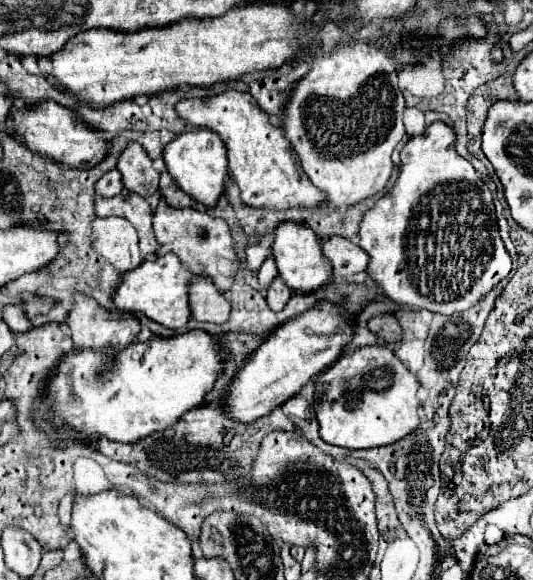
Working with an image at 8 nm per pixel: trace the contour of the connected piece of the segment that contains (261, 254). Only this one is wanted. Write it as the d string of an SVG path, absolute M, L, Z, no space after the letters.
M253 244L247 248L247 266L251 270L257 270L267 256L271 256L273 250L269 248L269 244Z

